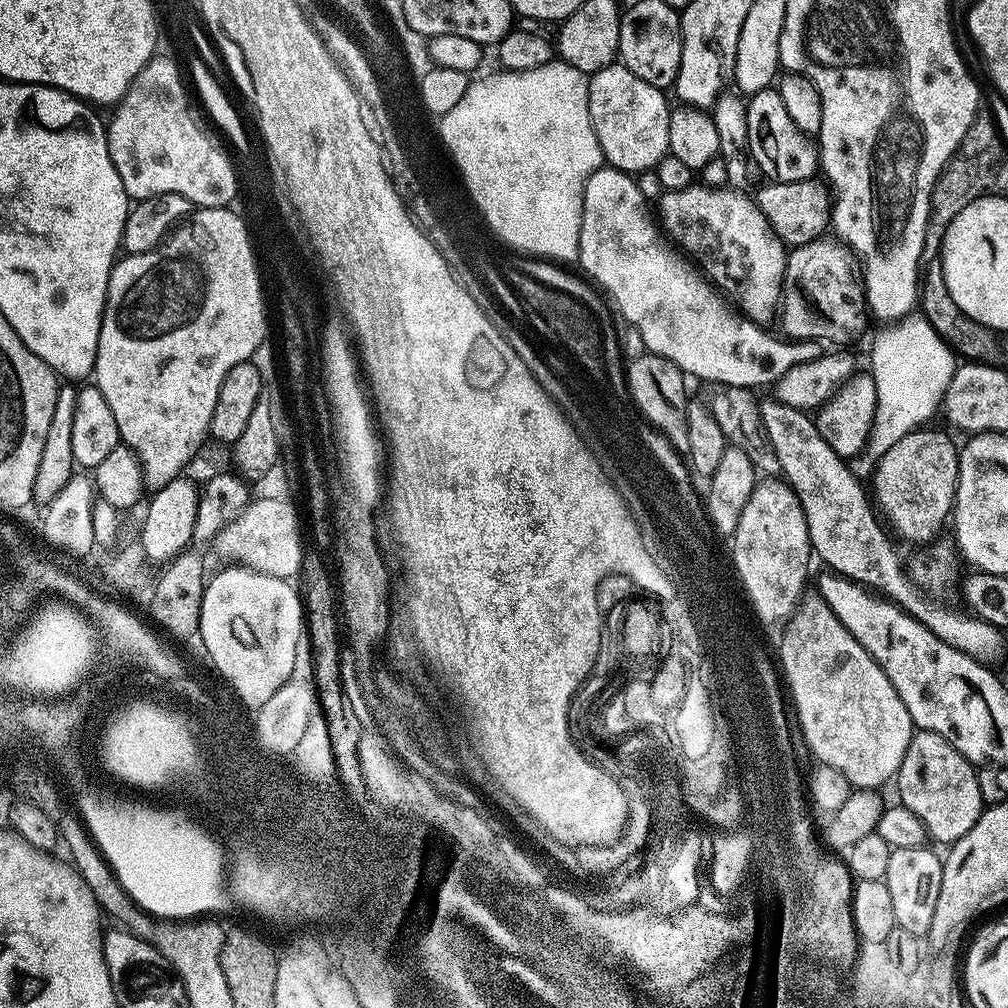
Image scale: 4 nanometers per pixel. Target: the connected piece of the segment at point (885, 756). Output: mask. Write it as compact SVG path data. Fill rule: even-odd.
M804 594L801 596L796 608L793 609L791 616L787 617L786 623L783 625L784 633L780 636L780 650L778 649L778 664L782 669L783 679L786 681L787 691L790 693L790 704L794 709L794 720L800 723L800 732L804 735L804 740L808 743L808 748L817 756L820 764L830 766L834 770L842 770L842 774L846 774L846 778L852 784L853 789L870 788L879 789L879 784L884 784L895 777L896 772L900 769L902 758L906 754L906 750L912 741L914 725L910 714L906 710L906 706L902 702L902 698L898 698L898 694L894 690L894 686L890 682L890 678L886 678L886 674L874 662L874 658L862 647L859 642L850 634L850 630L846 630L846 626L842 626L840 619L834 614L834 610L830 610L830 606L819 594Z

